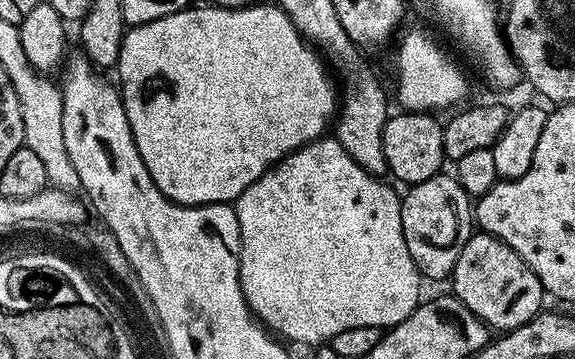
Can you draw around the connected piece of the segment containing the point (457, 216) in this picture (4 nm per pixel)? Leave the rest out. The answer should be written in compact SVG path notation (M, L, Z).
M446 174L412 184L402 197L401 226L405 246L418 266L420 273L431 280L446 281L455 268L465 242L473 235L473 200L463 189L462 183Z

